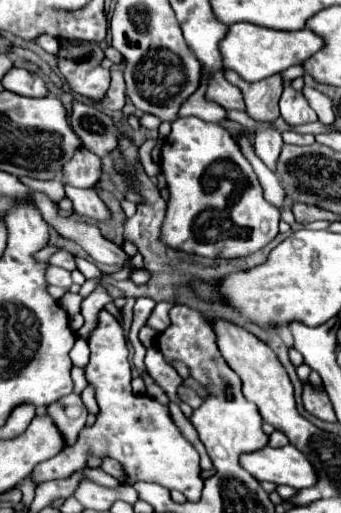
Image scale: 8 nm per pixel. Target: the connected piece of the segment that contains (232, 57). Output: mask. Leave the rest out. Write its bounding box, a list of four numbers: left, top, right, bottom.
[220,23,324,81]

